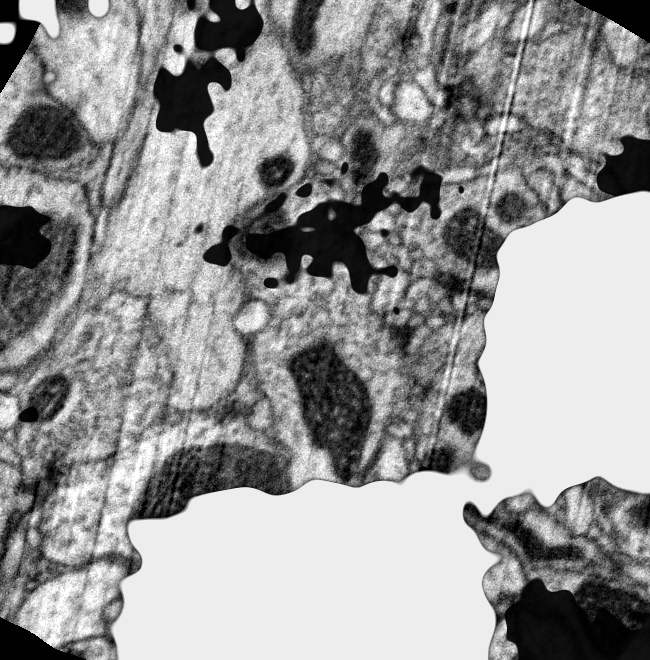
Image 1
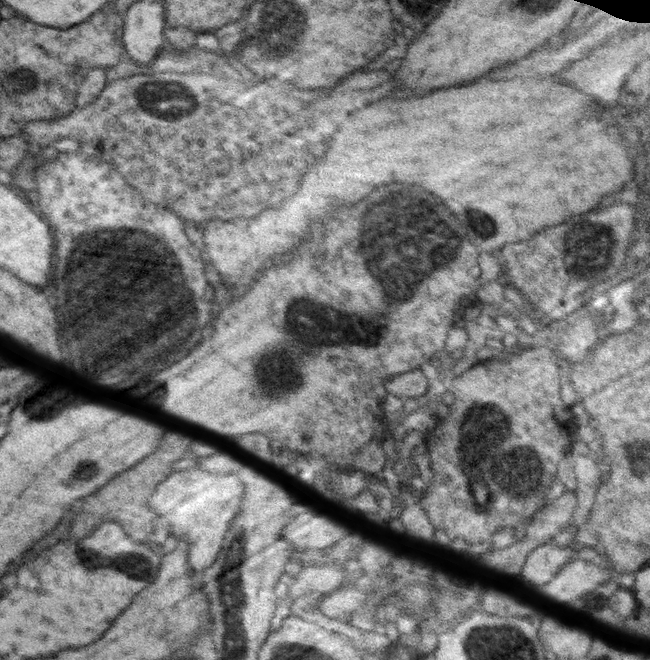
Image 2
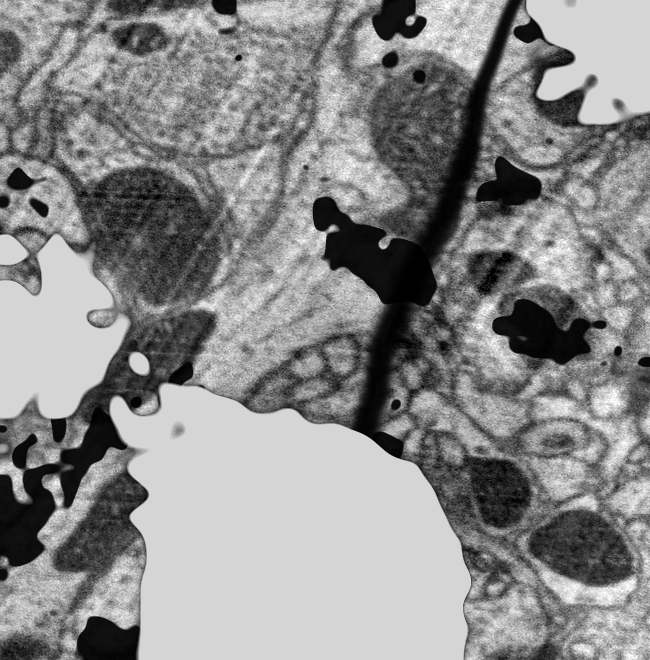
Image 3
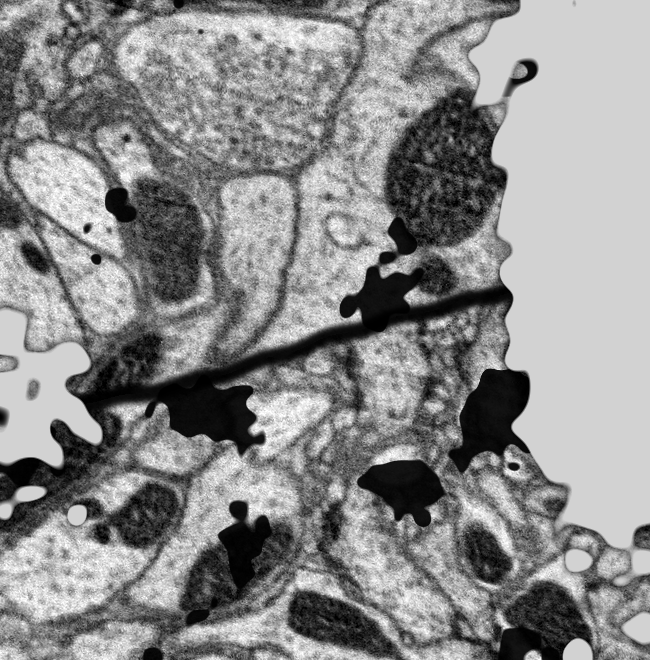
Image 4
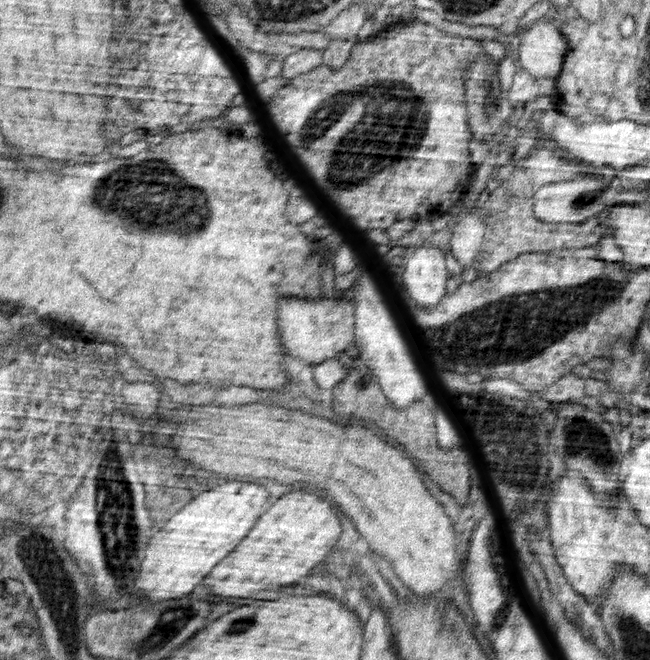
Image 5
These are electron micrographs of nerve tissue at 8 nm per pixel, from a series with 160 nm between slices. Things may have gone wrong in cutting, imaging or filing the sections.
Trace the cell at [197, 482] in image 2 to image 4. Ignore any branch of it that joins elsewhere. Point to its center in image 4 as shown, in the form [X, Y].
[269, 423]

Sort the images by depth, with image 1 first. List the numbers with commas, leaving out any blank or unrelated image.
1, 2, 3, 4, 5

